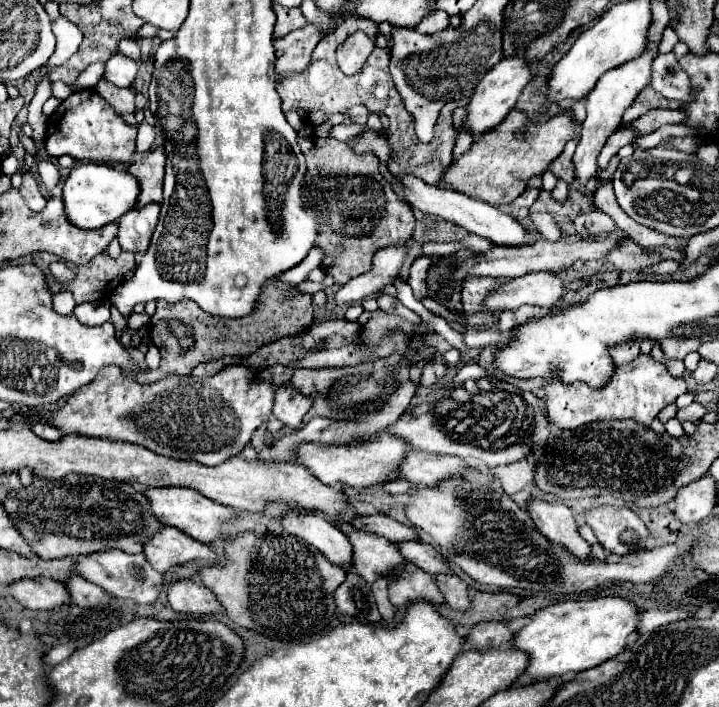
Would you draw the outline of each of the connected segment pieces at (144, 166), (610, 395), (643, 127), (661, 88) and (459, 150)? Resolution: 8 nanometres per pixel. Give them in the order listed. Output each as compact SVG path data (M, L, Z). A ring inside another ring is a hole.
M155 148L143 160L133 162L127 172L137 176L141 184L141 200L137 200L137 208L147 204L161 204L163 200L163 172L165 172L165 150Z
M641 354L631 364L617 366L613 378L601 390L591 390L585 382L563 384L561 380L553 378L551 384L545 388L547 416L551 424L567 430L597 420L633 420L641 426L651 426L655 416L685 392L687 392L687 384L683 378L673 378L661 362L655 362L651 356Z
M653 110L653 112L647 112L645 116L641 116L637 122L631 124L631 130L639 136L645 136L645 134L651 134L655 130L659 130L661 126L665 124L683 124L687 120L687 114L683 110Z
M673 52L657 56L653 60L653 80L651 86L665 96L667 100L677 100L681 104L689 104L695 100L695 92L691 80L685 70L681 70Z
M461 134L457 140L455 140L455 148L453 148L453 158L459 158L461 154L465 154L469 148L471 148L473 140L469 134Z

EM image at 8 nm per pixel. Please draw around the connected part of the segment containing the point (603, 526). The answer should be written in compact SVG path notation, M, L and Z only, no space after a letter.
M593 508L585 514L585 522L595 530L595 536L605 546L605 550L617 556L623 556L649 540L647 526L629 508Z

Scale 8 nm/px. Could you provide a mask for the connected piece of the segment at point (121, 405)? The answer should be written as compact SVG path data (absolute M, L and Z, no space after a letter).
M239 364L239 366L227 366L217 376L205 380L193 376L169 376L149 386L141 386L135 380L123 376L117 366L107 366L99 372L93 384L87 384L77 394L73 394L63 408L55 412L39 412L39 418L53 422L53 426L61 428L65 434L75 432L93 438L133 442L161 456L173 456L179 460L197 460L199 464L205 466L217 466L229 460L229 456L241 454L243 448L249 444L255 428L259 428L271 416L275 390L269 382L251 384L253 378L255 374L249 368L243 368Z

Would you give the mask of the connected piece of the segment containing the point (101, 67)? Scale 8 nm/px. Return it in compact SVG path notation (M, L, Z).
M92 63L90 64L77 78L74 88L81 89L93 89L103 77L105 71L105 63Z

